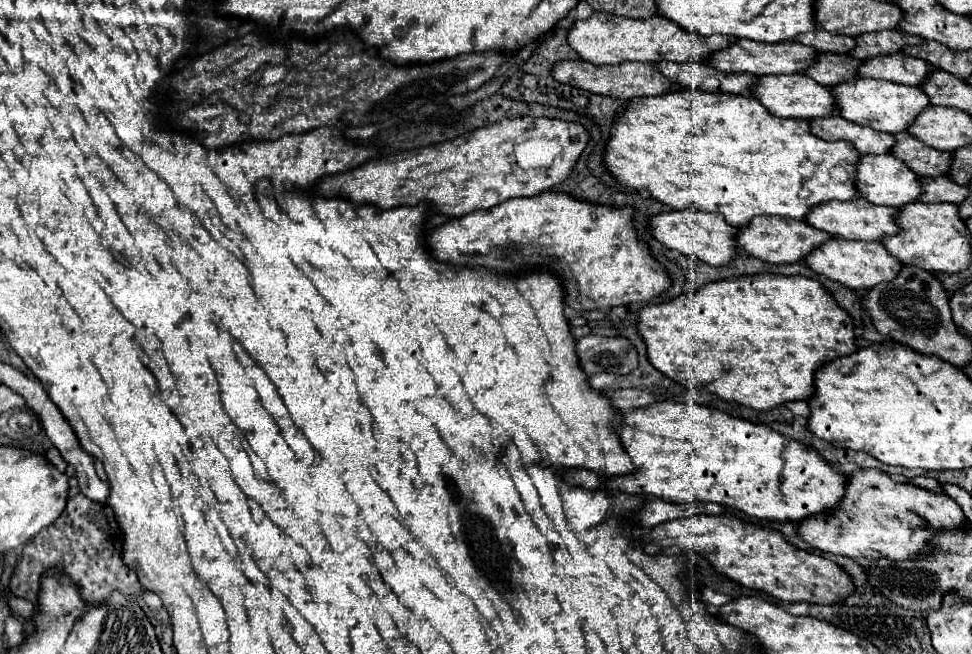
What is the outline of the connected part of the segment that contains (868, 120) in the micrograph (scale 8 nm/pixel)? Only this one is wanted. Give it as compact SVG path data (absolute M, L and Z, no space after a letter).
M859 78L851 80L851 84L839 84L833 88L833 92L839 96L839 108L843 108L841 116L861 124L869 126L873 130L897 134L909 130L909 126L915 122L919 112L929 106L927 94L919 86L905 86L905 84L895 84L889 80L873 80L873 78Z

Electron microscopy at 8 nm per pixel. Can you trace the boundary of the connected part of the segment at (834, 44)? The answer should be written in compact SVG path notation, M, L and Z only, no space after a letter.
M817 28L815 32L805 32L799 36L799 42L815 48L817 52L837 52L837 54L849 54L855 48L855 38L843 36L843 34L831 34L823 28Z

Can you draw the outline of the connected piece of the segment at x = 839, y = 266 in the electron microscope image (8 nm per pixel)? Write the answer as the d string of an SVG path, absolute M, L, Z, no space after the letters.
M833 238L827 244L823 244L823 248L819 248L819 252L813 252L813 256L811 256L811 260L807 260L807 264L811 266L811 270L815 270L831 280L837 280L853 290L869 290L877 284L891 282L899 276L899 272L903 268L903 264L887 248L883 248L883 244L853 242L853 240L849 242L843 238Z

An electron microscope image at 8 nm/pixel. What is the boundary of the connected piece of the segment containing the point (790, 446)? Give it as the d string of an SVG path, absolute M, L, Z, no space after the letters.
M655 402L647 408L627 412L623 414L623 428L619 428L619 438L637 470L629 476L611 478L605 488L615 488L627 494L657 496L675 504L715 502L761 520L803 522L807 516L833 510L843 500L847 488L847 476L833 468L811 446L789 440L765 424L753 424L749 420L735 418L693 402Z

